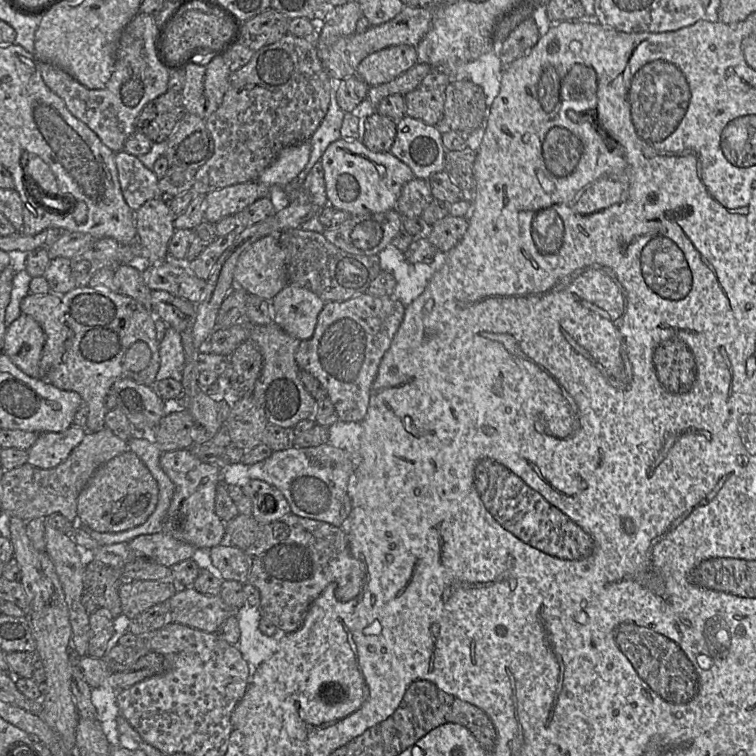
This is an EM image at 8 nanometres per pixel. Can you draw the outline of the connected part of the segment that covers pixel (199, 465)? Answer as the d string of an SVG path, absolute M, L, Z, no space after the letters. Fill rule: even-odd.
M189 449L163 452L160 466L174 485L174 493L163 518L161 532L197 549L210 549L219 545L226 530L226 523L215 513L216 487L222 481L222 468L200 461Z

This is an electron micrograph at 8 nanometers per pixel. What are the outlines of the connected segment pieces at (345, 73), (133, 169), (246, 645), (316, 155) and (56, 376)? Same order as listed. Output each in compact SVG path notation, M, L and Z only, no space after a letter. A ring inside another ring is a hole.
M403 5L401 12L390 21L371 26L364 33L344 36L328 48L317 48L317 55L333 81L340 81L356 74L358 65L370 54L390 46L411 45L417 47L429 31L434 7L408 7Z
M120 151L115 154L115 164L123 197L133 211L157 197L159 178L138 157Z
M243 605L235 617L240 628L240 639L235 646L243 659L255 669L277 650L277 636L267 636L260 631L259 621L262 616L258 607Z
M336 85L331 89L330 102L327 113L322 122L310 138L311 152L308 163L299 174L294 188L302 188L302 182L310 172L314 164L321 159L326 148L334 141L341 138L341 126L345 112L340 108L337 102Z
M78 286L64 294L29 293L21 300L20 310L36 320L45 333L40 358L42 378L59 389L77 392L87 405L86 431L105 427L105 397L117 380L126 377L146 386L154 385L160 368L157 319L133 298L105 287ZM136 341L148 345L151 360L140 372L124 370L124 355Z

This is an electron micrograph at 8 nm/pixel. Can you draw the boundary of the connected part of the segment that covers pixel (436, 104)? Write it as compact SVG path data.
M421 88L405 94L406 116L428 125L439 125L444 113L443 89Z

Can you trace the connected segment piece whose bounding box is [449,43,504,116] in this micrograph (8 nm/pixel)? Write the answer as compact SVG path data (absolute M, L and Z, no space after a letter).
M494 43L493 50L462 65L455 73L449 75L449 81L469 80L484 90L486 116L489 116L491 104L499 92L504 70L499 58L500 46Z

